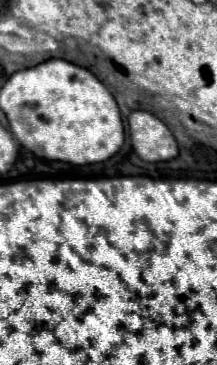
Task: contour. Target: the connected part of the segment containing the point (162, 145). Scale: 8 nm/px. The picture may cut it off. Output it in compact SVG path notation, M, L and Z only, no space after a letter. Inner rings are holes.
M132 111L128 117L132 147L142 161L170 161L178 155L178 143L170 129L148 111Z

